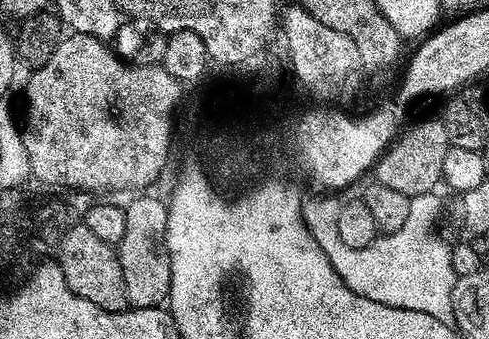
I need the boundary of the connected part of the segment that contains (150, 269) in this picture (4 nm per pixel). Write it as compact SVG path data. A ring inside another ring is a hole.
M138 195L131 205L125 206L124 235L116 247L120 259L120 271L124 271L124 291L128 291L128 306L135 309L156 309L167 304L172 283L170 253L166 249L166 232L168 231L168 205L158 197Z

